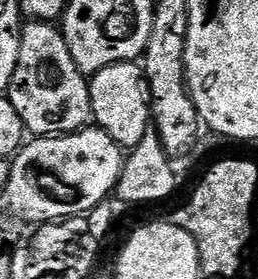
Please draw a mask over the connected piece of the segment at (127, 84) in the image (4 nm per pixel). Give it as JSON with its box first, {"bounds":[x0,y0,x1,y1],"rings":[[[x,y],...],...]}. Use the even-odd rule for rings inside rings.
{"bounds":[89,61,151,150],"rings":[[[135,61],[116,63],[96,72],[89,82],[89,96],[96,126],[108,133],[124,150],[140,145],[151,129],[151,103],[147,94],[144,68]]]}

